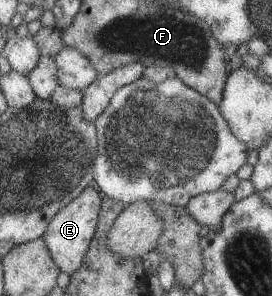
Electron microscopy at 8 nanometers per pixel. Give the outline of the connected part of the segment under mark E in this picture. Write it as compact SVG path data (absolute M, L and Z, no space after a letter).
M88 186L76 198L59 208L48 221L41 237L59 272L66 272L70 276L82 264L82 259L95 233L101 207L101 195L95 186Z

